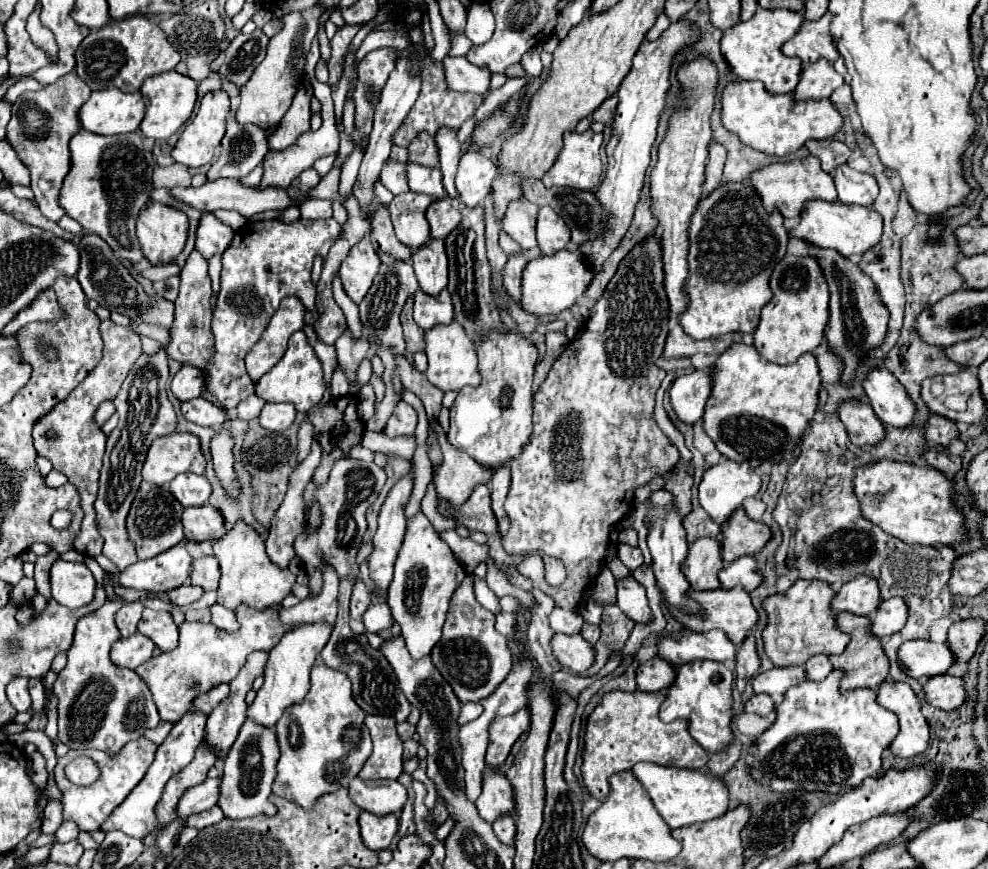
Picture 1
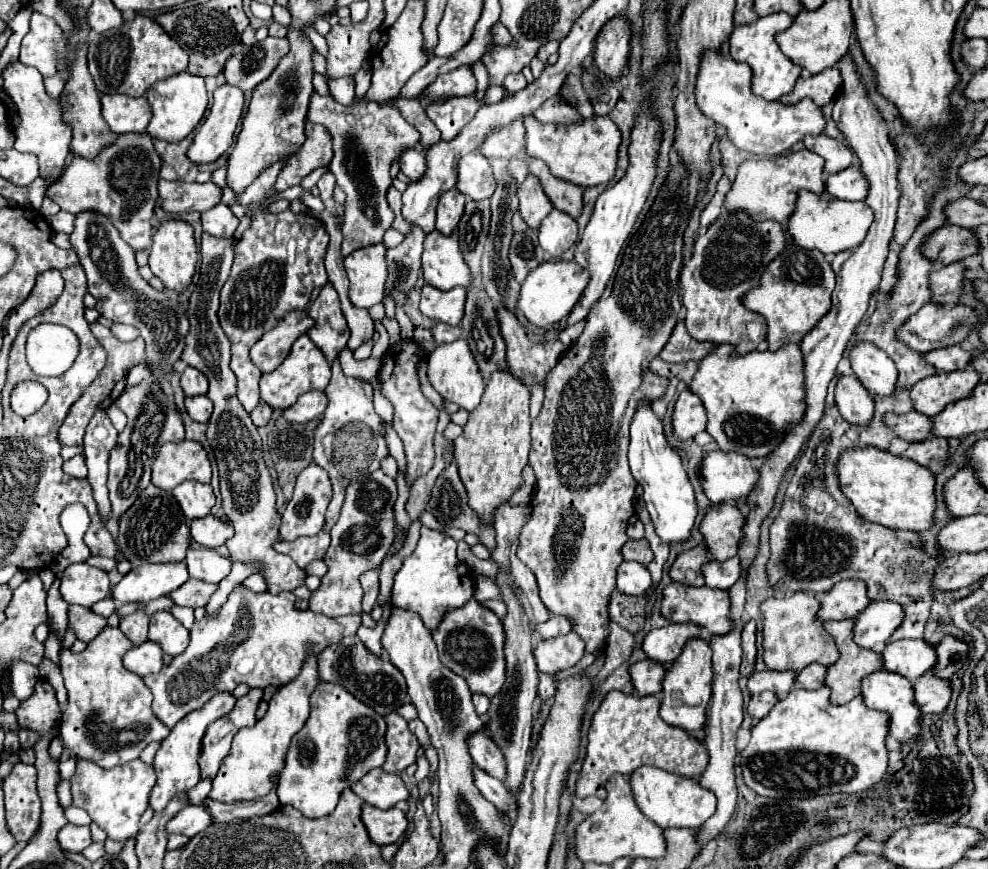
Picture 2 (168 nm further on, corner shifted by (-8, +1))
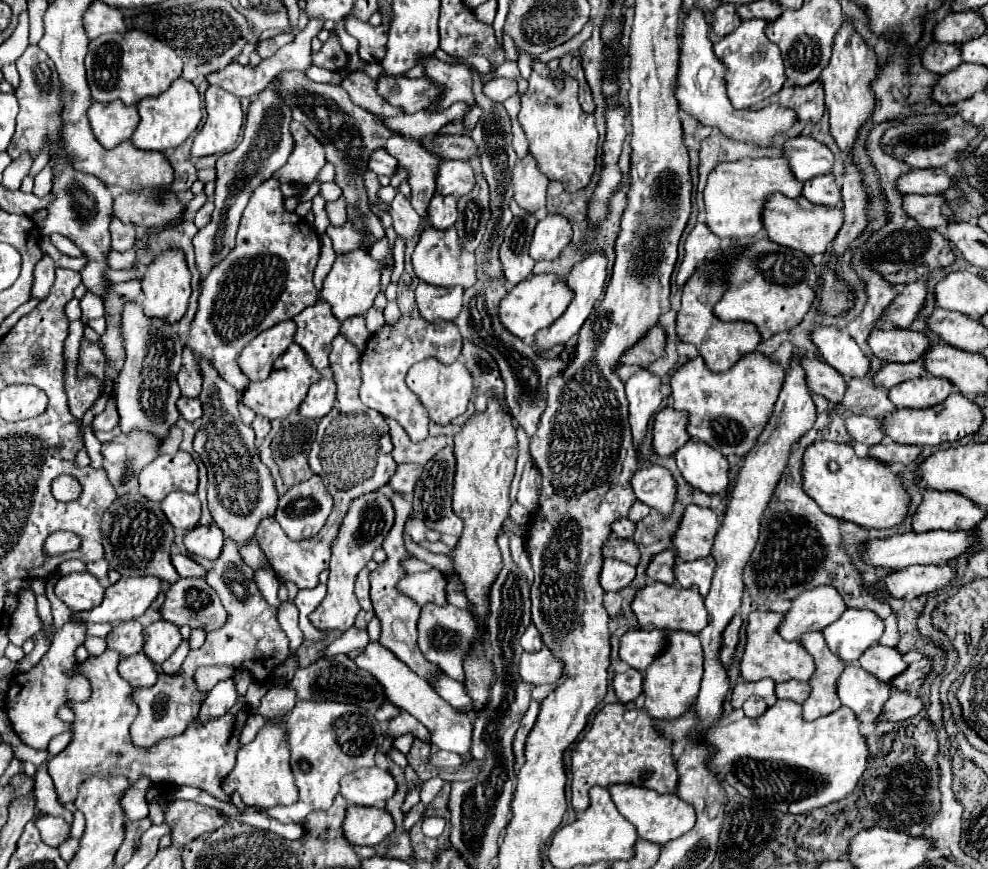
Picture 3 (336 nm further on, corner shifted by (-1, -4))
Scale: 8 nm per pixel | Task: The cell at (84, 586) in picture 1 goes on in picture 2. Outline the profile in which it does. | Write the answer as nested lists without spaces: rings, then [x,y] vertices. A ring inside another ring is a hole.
[[[86,562],[70,564],[62,574],[60,592],[68,604],[90,608],[110,594],[110,580],[104,570],[94,568]]]

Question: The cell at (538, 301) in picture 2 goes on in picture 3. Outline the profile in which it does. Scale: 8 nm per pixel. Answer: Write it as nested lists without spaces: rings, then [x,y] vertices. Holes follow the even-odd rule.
[[[535,275],[531,279],[521,281],[519,285],[515,285],[501,299],[501,303],[499,303],[499,319],[501,319],[503,327],[509,333],[513,333],[515,337],[529,343],[539,329],[549,327],[555,319],[559,319],[559,315],[563,315],[563,311],[571,303],[571,295],[573,295],[573,291],[567,289],[563,279],[559,279],[555,275]]]

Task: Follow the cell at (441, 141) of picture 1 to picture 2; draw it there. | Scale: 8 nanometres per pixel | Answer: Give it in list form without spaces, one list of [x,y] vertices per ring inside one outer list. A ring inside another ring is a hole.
[[[462,96],[450,98],[444,104],[430,104],[426,114],[442,132],[442,140],[450,142],[450,138],[456,138],[462,132],[462,128],[474,118],[480,107],[474,96]]]

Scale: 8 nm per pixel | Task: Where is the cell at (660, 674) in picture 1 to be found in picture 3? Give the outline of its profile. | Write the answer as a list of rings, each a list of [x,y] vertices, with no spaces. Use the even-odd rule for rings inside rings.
[[[627,669],[625,673],[613,677],[613,689],[621,703],[633,701],[643,691],[641,687],[643,687],[643,675],[635,669]]]

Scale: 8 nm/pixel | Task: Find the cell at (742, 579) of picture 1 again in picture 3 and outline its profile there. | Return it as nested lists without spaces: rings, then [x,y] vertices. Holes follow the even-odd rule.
[[[703,557],[703,559],[695,559],[695,561],[685,561],[685,563],[675,563],[673,573],[675,579],[681,587],[697,587],[699,593],[705,597],[711,585],[711,577],[713,577],[713,569],[715,569],[715,559],[713,557]]]

